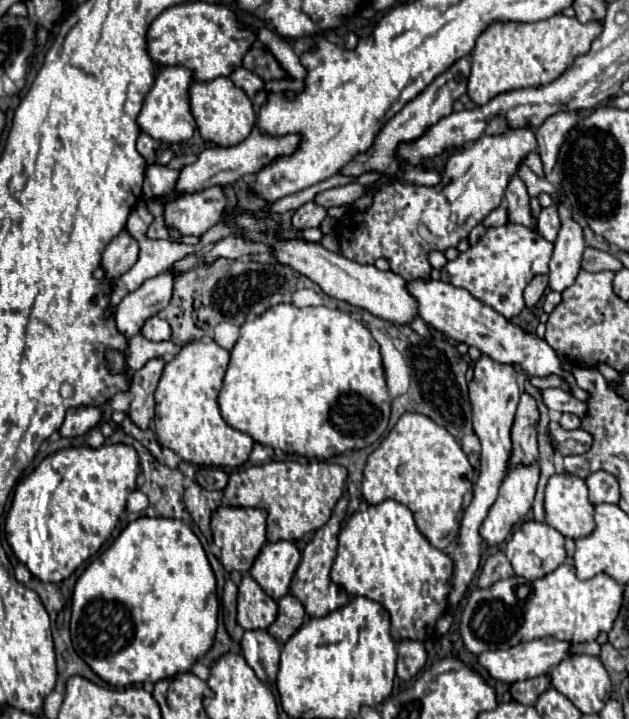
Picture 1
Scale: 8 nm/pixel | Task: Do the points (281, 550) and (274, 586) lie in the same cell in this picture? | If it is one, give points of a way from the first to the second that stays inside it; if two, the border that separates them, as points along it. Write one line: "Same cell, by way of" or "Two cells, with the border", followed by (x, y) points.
Same cell, by way of (279, 563), (272, 579)

